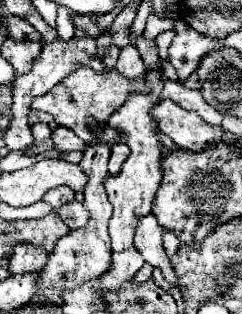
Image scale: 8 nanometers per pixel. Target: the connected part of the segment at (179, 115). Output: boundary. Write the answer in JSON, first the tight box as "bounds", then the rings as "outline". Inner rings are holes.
{"bounds":[152,99,222,151],"outline":[[[164,99],[152,107],[152,117],[158,129],[172,137],[172,141],[184,151],[202,151],[222,141],[222,129],[208,125],[198,113],[178,107],[174,101]]]}

